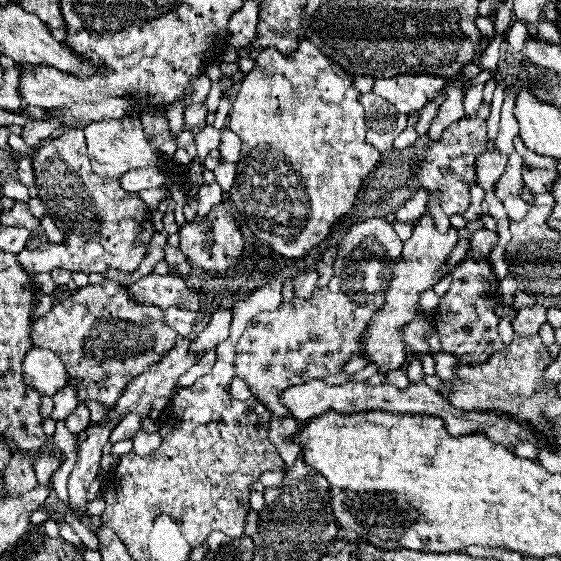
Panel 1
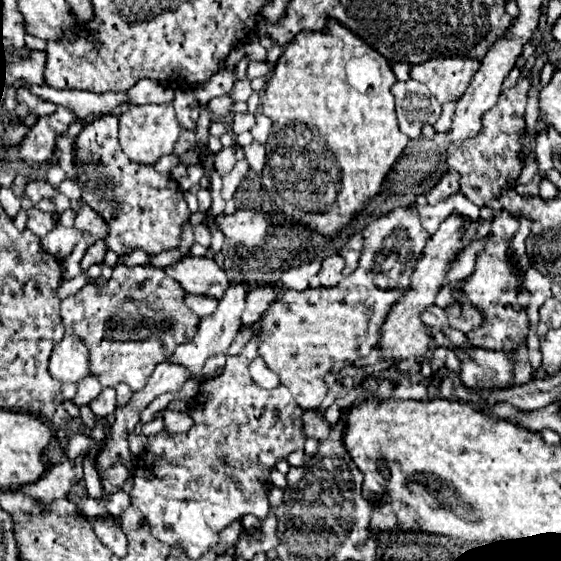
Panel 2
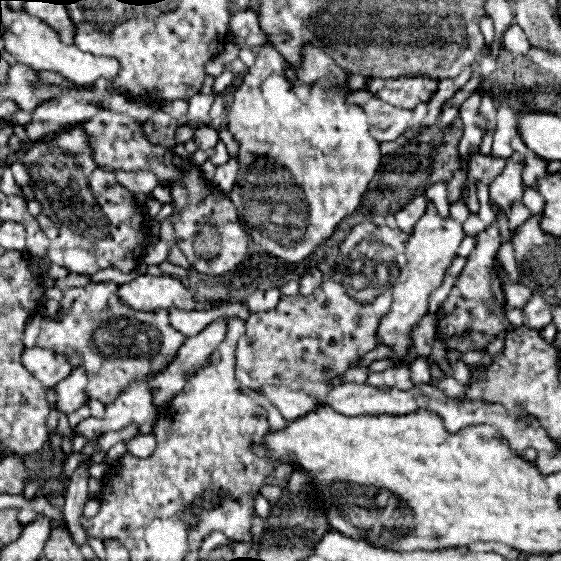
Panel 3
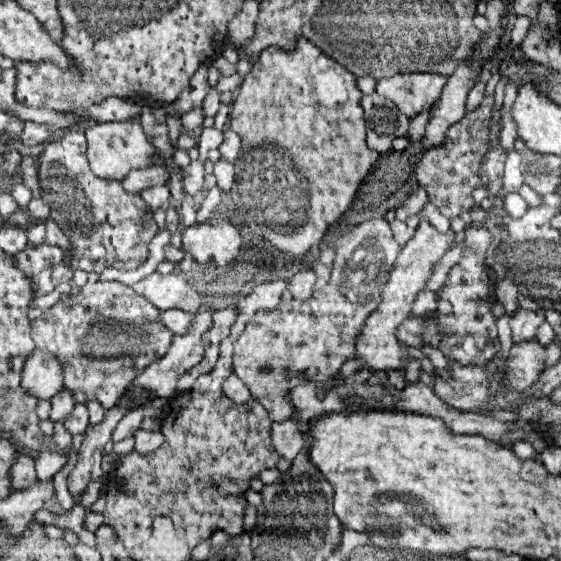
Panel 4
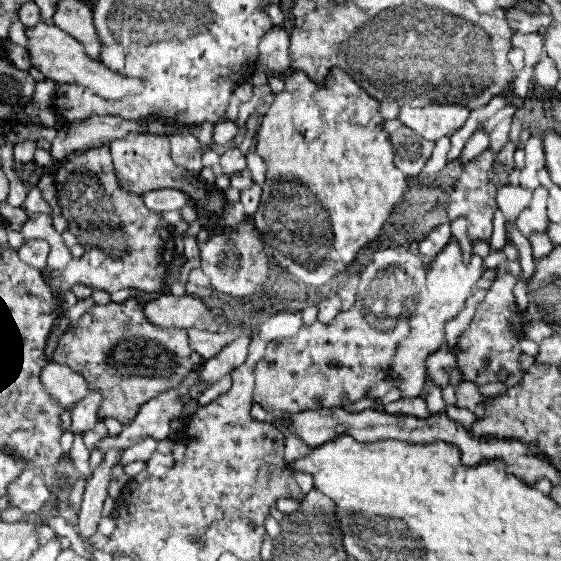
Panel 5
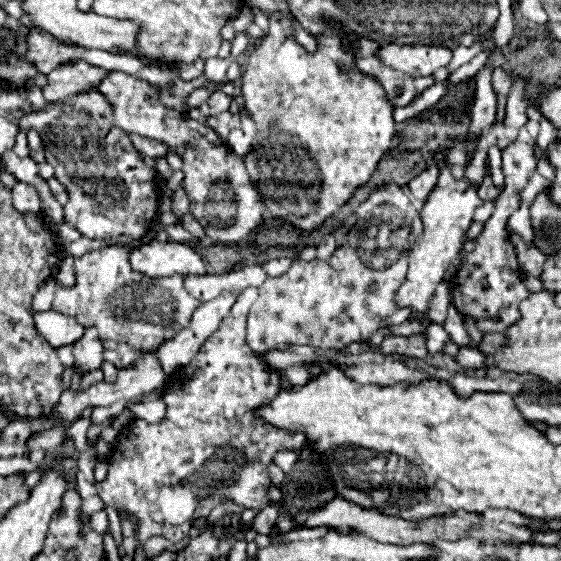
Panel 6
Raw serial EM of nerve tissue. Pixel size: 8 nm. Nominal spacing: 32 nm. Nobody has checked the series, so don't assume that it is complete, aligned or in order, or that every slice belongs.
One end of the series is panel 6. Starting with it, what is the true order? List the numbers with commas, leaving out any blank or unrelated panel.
6, 3, 5, 1, 4, 2

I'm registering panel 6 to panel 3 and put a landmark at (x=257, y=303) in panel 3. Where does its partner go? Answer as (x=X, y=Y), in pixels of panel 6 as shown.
(x=270, y=269)

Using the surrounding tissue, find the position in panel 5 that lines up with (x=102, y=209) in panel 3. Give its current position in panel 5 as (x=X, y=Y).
(x=126, y=227)

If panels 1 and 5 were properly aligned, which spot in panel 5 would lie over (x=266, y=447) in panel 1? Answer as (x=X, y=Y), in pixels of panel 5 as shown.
(x=281, y=471)

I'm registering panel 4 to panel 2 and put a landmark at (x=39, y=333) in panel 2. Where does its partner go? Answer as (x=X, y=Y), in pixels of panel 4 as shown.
(x=10, y=352)

